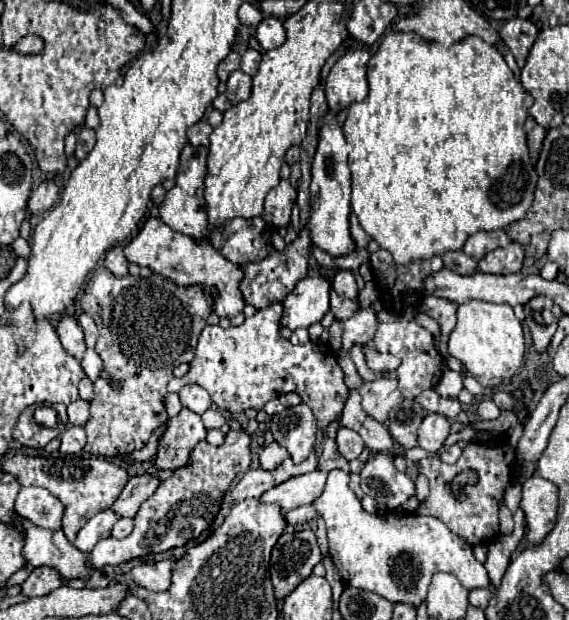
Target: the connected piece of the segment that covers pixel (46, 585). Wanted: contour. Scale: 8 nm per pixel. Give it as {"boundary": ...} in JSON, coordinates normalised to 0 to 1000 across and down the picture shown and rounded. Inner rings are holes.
{"boundary":[[[69,913],[62,916],[51,932],[37,942],[40,948],[40,958],[58,965],[58,961],[79,961],[86,958],[90,952],[111,945],[111,929],[97,919],[97,916],[86,916],[86,913]]]}

